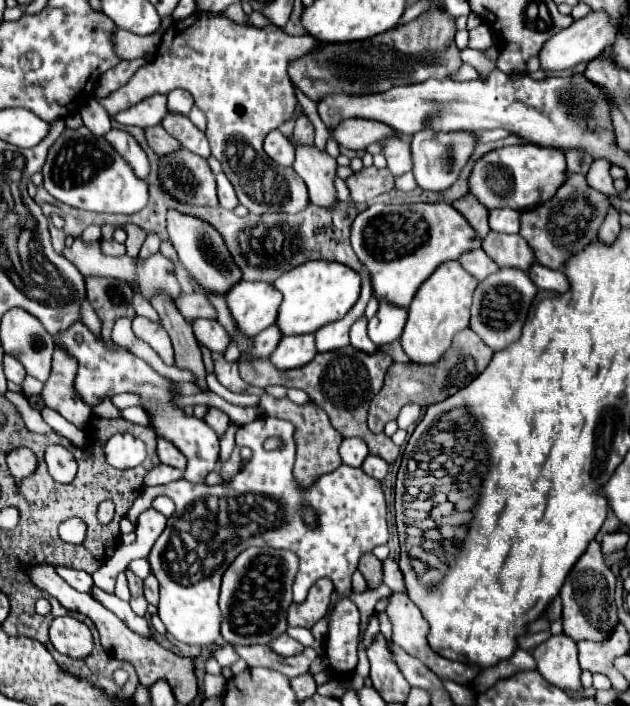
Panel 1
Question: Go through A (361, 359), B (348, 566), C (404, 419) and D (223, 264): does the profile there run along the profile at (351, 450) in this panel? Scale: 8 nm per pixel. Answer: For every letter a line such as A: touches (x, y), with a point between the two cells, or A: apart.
A: touches (362, 440)
B: touches (351, 466)
C: apart
D: apart

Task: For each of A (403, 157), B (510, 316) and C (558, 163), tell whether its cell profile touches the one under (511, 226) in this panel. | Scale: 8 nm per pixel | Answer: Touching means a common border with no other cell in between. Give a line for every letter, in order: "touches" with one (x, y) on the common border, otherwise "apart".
A: apart
B: apart
C: touches (507, 207)

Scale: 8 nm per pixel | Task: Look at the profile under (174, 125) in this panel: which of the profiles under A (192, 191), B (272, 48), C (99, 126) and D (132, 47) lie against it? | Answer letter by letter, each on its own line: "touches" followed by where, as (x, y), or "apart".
A: touches (195, 152)
B: touches (208, 142)
C: apart
D: apart

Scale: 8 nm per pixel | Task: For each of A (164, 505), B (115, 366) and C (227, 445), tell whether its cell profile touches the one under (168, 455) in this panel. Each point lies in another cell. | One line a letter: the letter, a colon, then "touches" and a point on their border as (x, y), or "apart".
A: apart
B: touches (176, 448)
C: apart

